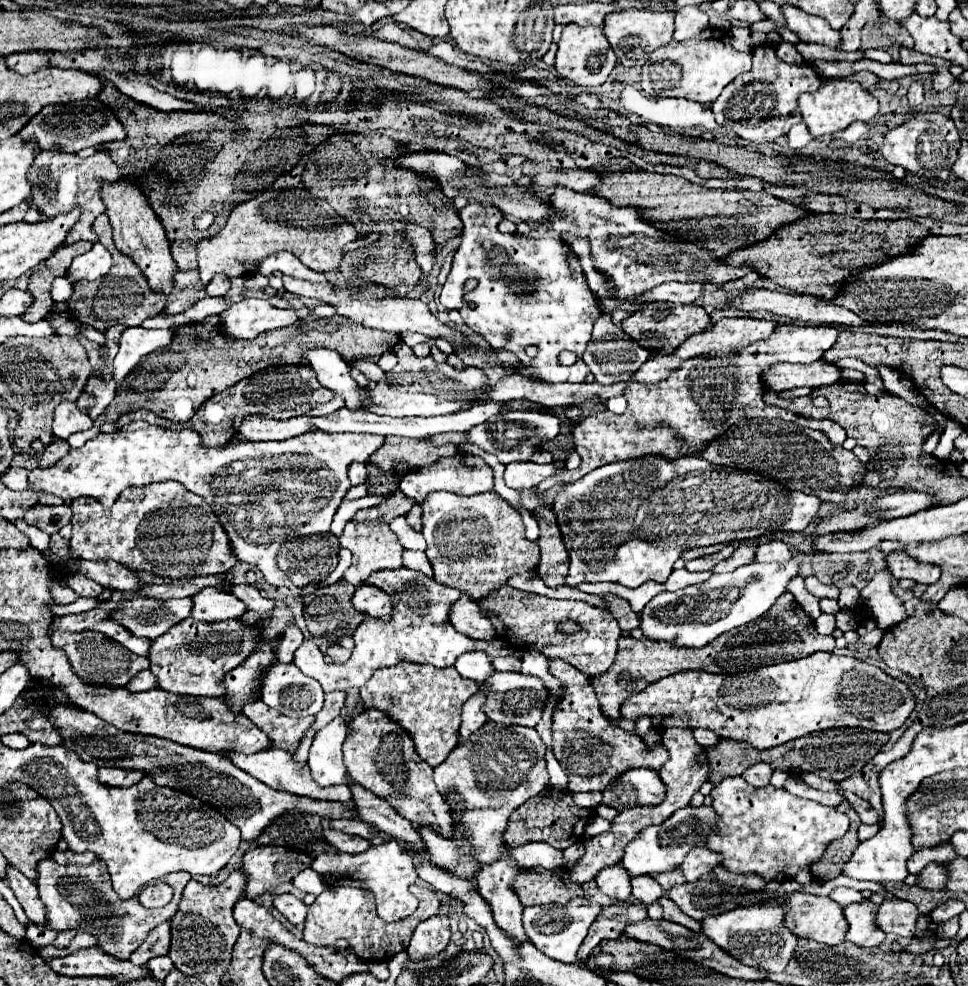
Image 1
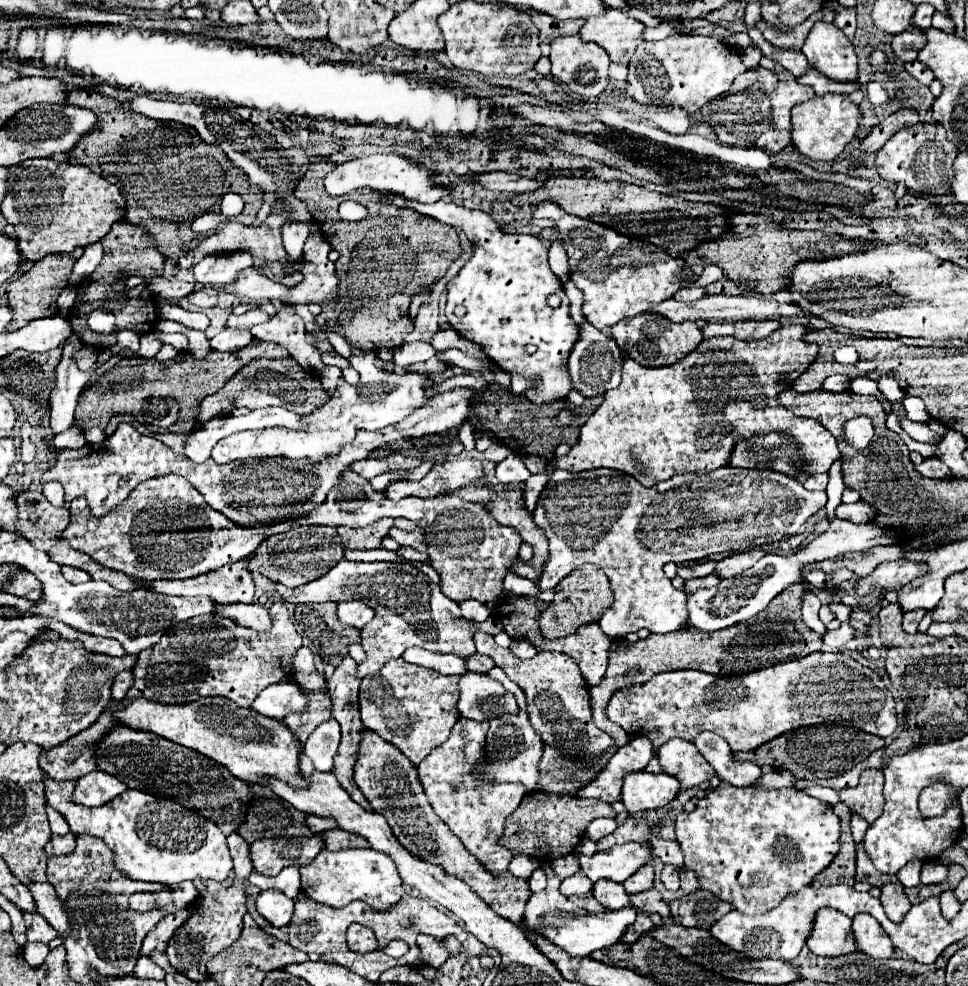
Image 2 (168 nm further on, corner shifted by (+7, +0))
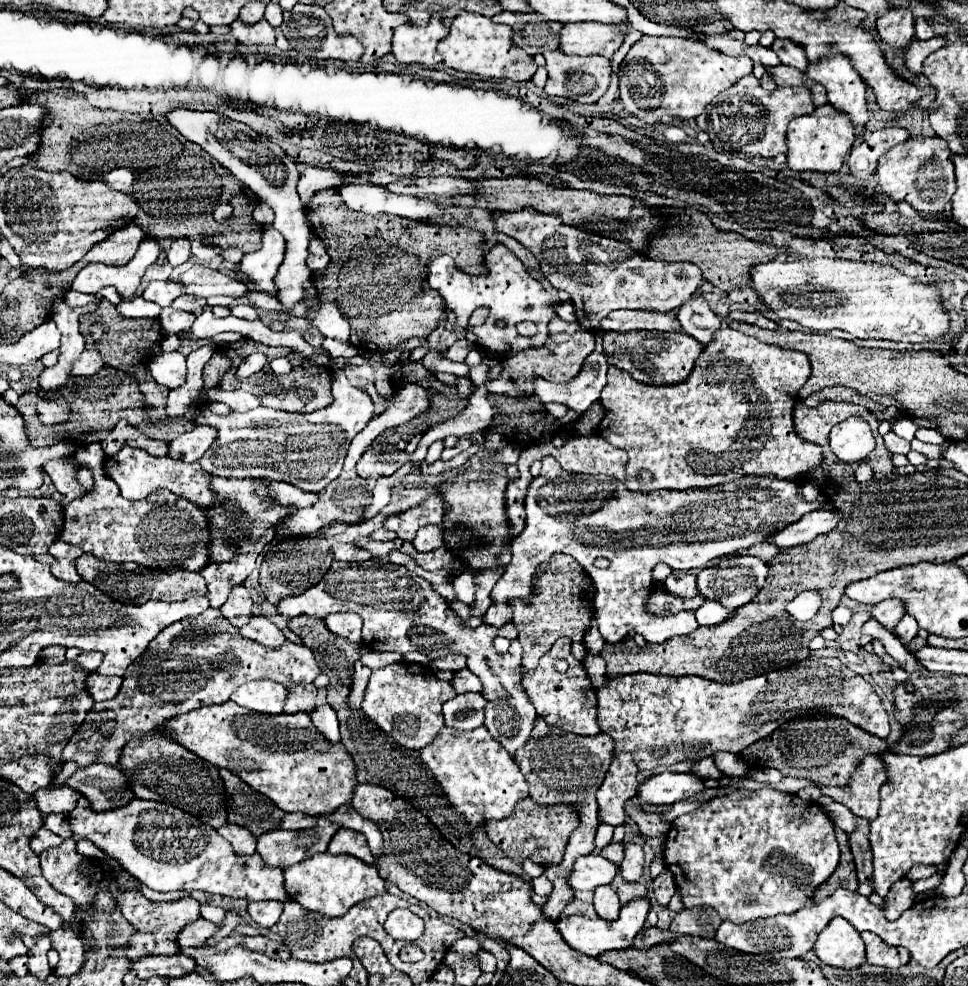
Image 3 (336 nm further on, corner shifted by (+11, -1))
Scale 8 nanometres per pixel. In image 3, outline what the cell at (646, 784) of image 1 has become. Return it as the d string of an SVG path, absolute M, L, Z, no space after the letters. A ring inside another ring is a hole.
M660 773L644 779L636 791L640 803L666 805L688 799L702 791L702 779L692 773Z

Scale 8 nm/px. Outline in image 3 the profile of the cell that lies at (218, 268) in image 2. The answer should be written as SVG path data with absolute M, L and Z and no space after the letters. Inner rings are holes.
M152 281L148 283L148 287L144 289L142 297L146 301L154 301L158 303L160 307L168 307L172 305L172 301L176 297L180 297L182 293L186 293L186 287L182 287L180 283L174 283L174 281Z

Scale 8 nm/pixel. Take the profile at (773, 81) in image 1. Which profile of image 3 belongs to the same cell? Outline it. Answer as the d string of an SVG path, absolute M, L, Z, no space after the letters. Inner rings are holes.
M754 75L742 77L738 83L734 83L724 95L718 95L702 115L696 117L696 123L702 131L708 133L710 141L714 143L714 149L718 151L732 151L742 155L760 155L760 157L776 157L778 153L786 153L786 127L796 115L806 115L814 111L812 95L806 87L776 87L772 93L766 93L760 87L760 81Z

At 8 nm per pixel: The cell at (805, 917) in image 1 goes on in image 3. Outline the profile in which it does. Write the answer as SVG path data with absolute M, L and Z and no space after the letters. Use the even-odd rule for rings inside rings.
M834 917L828 923L828 927L818 935L812 951L824 965L832 967L852 969L866 963L864 941L844 917Z

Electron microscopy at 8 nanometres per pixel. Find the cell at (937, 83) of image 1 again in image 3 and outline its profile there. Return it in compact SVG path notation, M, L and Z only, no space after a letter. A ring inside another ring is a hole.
M932 37L928 41L916 41L914 45L910 45L904 53L904 65L912 75L920 75L922 73L922 63L924 59L934 51L942 47L942 37Z

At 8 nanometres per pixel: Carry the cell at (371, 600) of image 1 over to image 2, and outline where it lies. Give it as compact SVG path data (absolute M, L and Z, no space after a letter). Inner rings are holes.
M352 600L352 602L340 602L338 604L338 620L346 626L354 626L358 630L362 630L370 620L374 618L374 610L368 608L364 602L360 600Z

